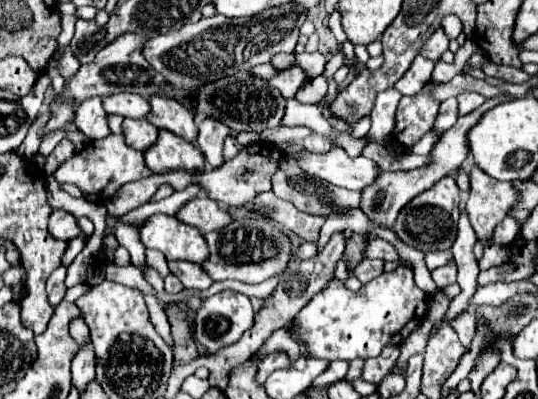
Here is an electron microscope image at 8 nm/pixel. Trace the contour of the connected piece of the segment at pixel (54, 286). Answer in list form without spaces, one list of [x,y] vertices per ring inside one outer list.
[[[60,265],[56,271],[52,271],[52,275],[48,277],[46,283],[46,293],[48,293],[48,301],[52,303],[52,307],[56,307],[64,295],[66,295],[66,285],[64,285],[64,277],[66,277],[66,267]]]

